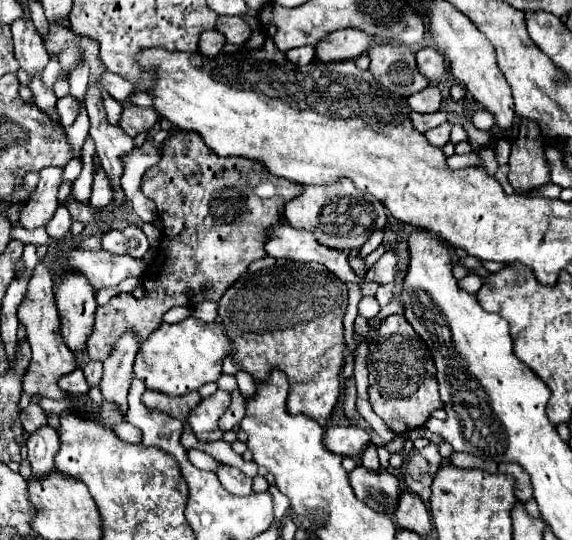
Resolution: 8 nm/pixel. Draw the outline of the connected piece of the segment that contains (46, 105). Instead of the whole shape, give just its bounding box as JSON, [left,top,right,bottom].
[29,76,59,120]

